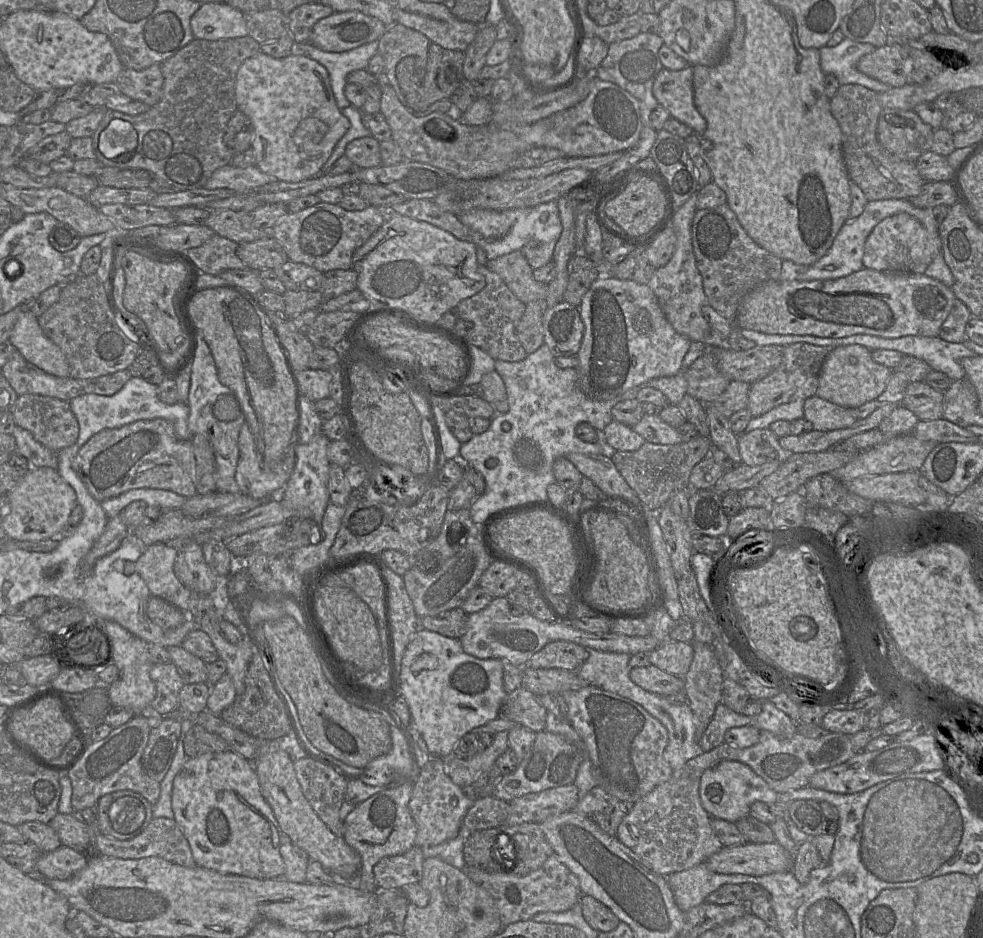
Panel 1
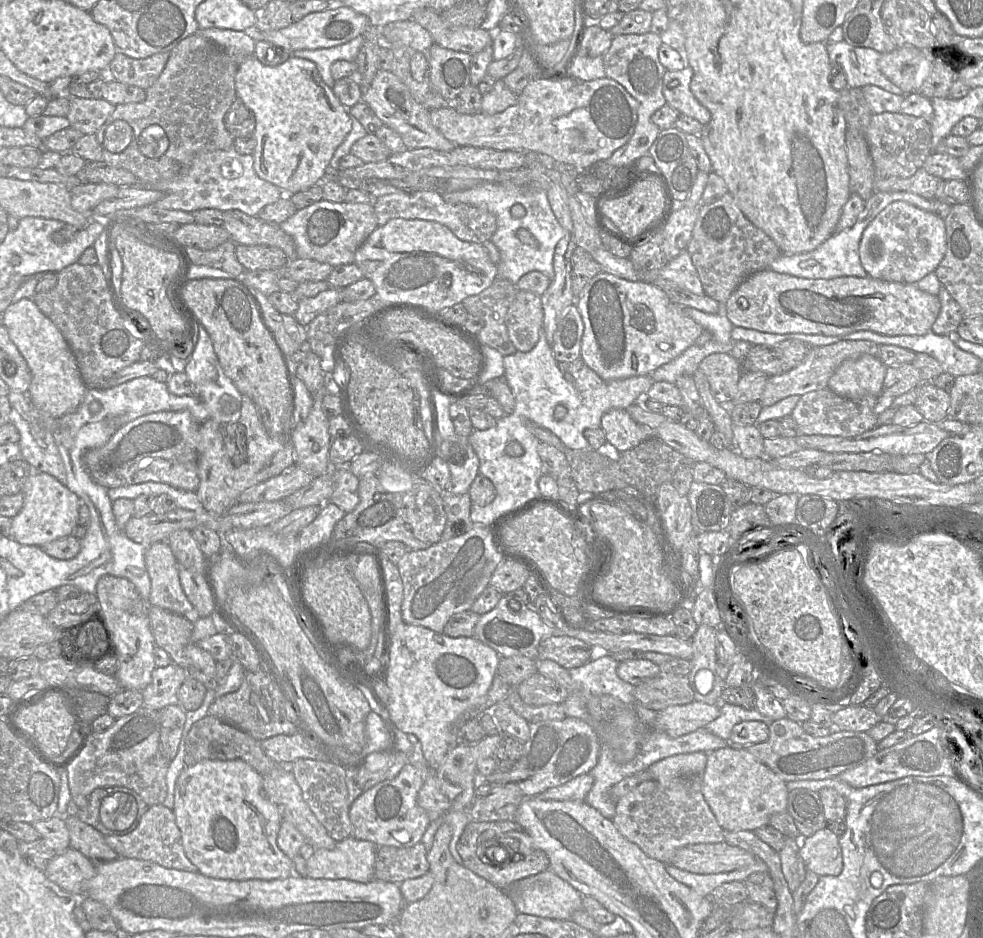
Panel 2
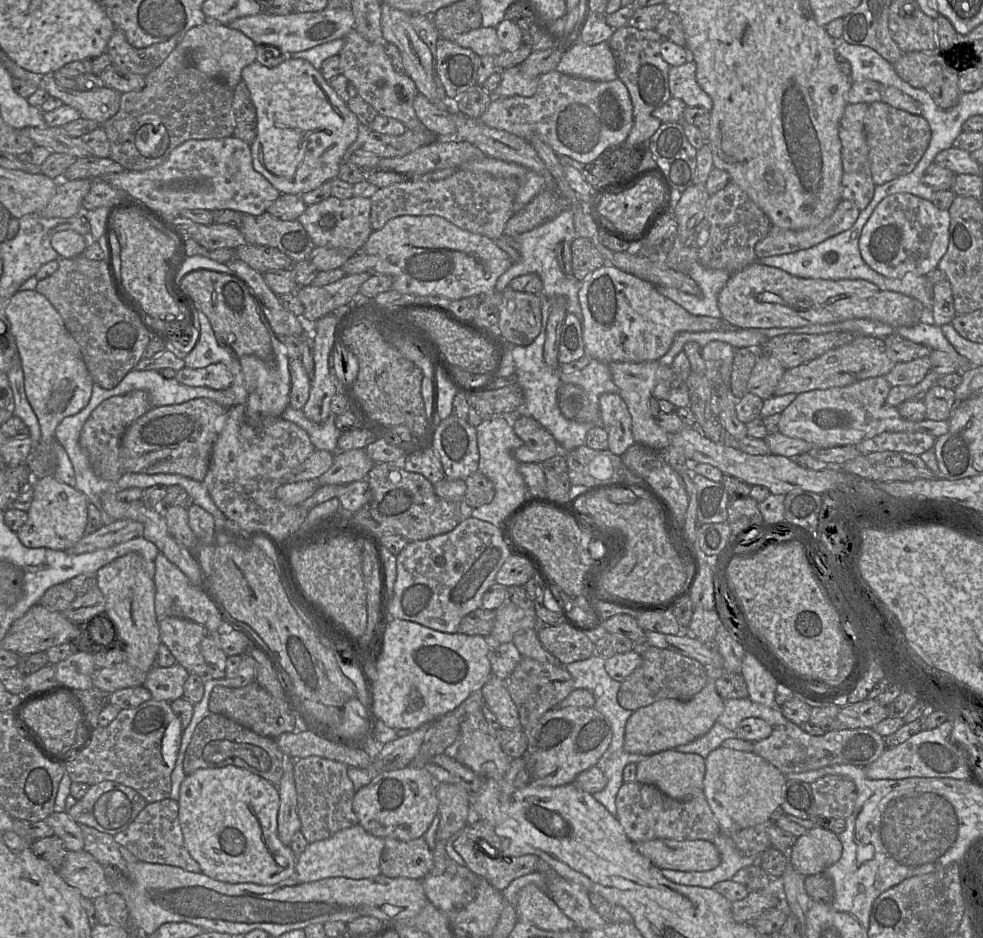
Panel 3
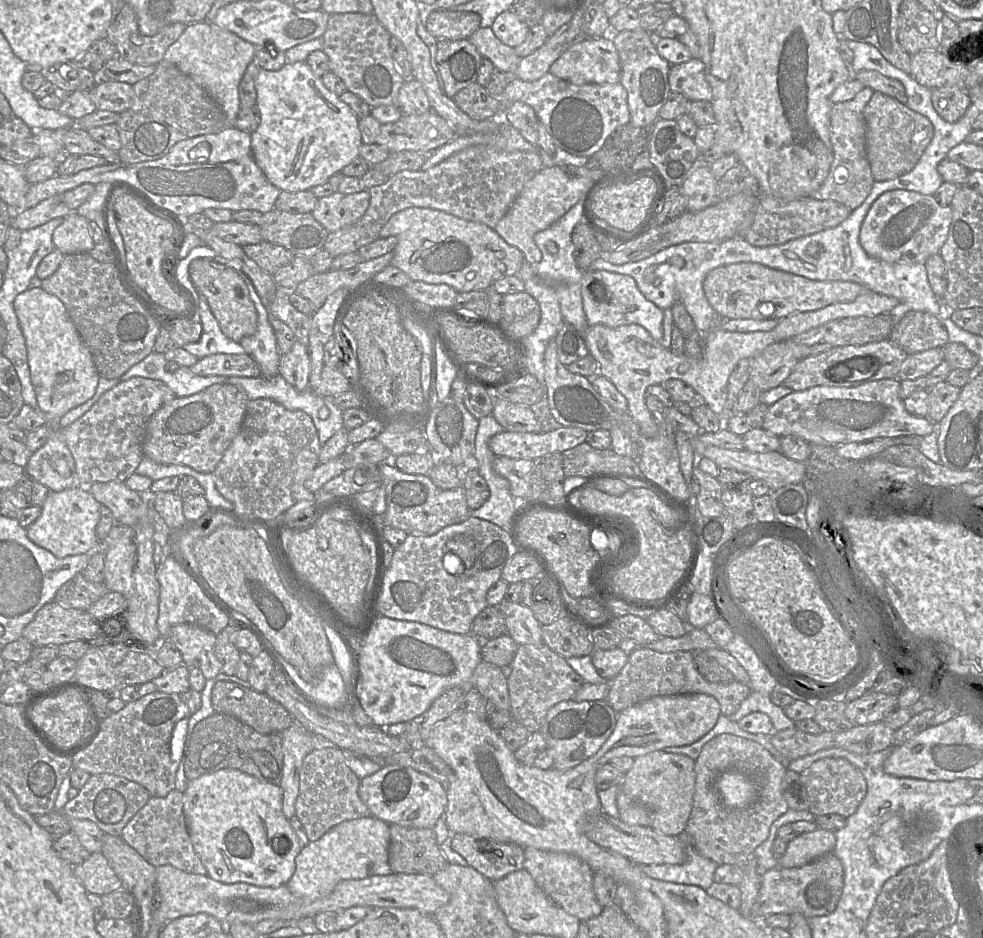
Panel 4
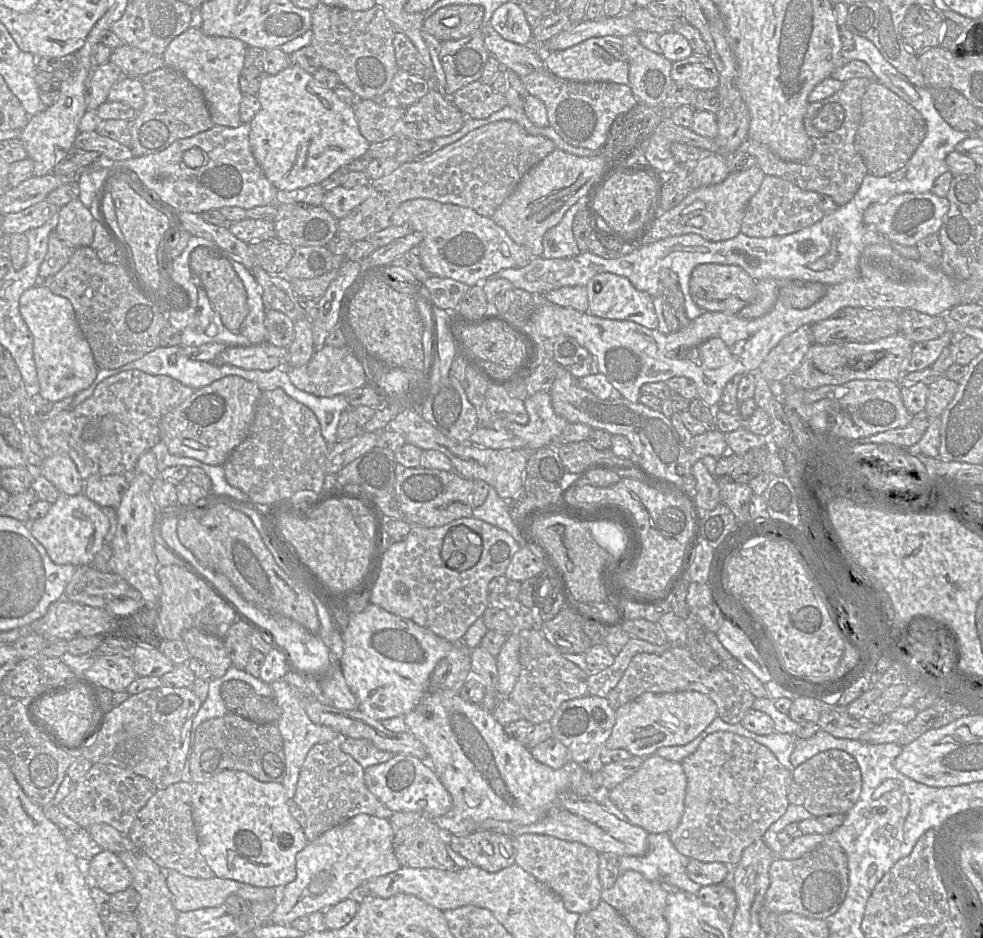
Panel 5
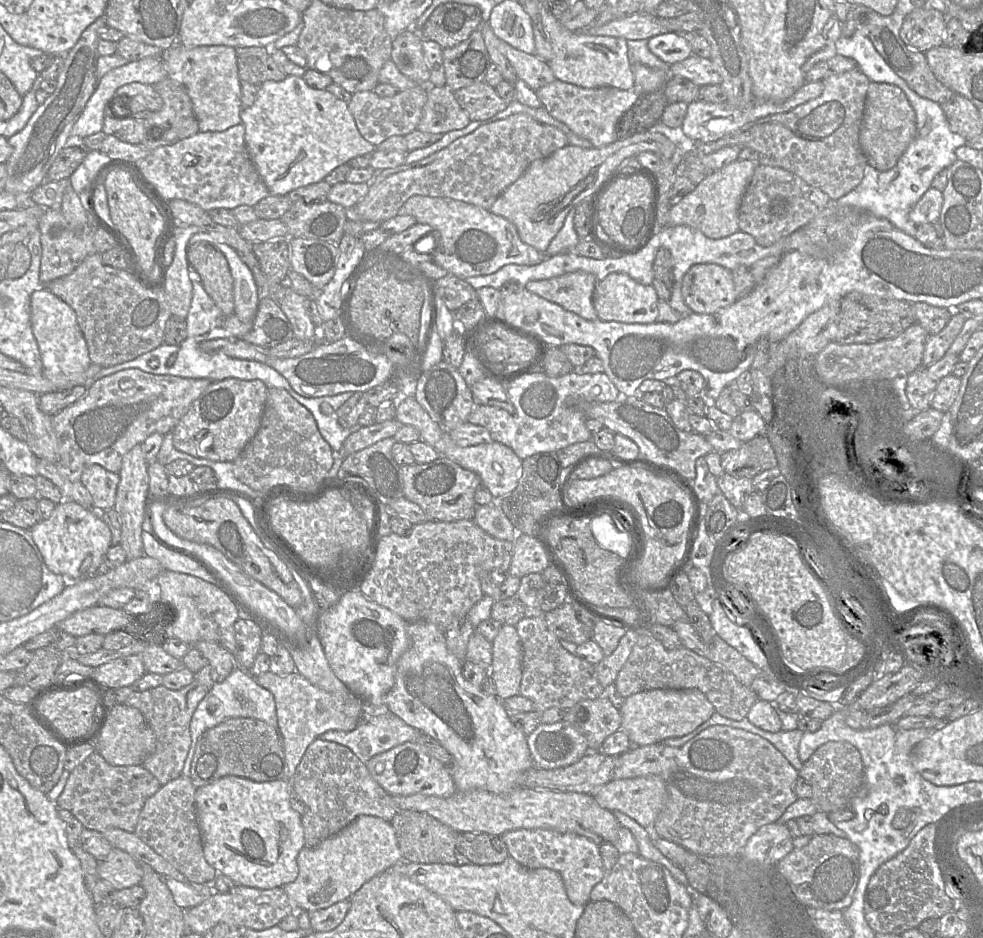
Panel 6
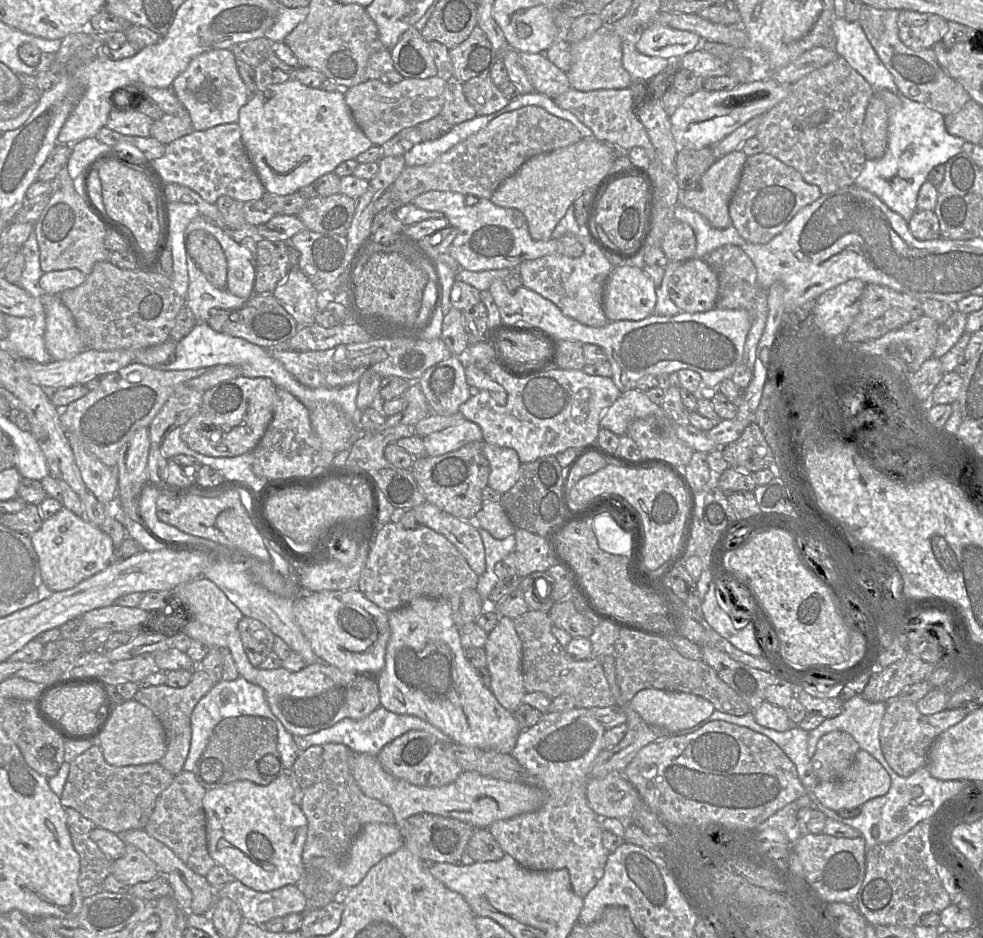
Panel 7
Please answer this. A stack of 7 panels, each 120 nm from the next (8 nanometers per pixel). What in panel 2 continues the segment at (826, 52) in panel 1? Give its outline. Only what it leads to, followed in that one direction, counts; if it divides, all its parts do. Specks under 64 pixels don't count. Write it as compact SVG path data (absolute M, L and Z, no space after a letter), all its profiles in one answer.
M844 40L826 43L826 48L831 64L838 64L844 70L847 87L862 88L866 85L875 85L895 95L906 95L880 71L880 52L871 48L852 46Z

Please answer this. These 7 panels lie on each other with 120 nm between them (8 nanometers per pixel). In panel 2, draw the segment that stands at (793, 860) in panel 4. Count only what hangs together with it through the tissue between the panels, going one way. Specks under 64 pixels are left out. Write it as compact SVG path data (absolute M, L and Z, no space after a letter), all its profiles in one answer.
M822 828L807 838L800 838L800 855L807 870L818 876L837 876L843 869L843 856L839 837Z

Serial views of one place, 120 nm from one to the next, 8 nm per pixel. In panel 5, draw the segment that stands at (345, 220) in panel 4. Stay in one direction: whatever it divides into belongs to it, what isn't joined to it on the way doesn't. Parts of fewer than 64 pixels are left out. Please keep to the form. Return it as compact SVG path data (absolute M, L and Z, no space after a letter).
M341 185L326 192L322 207L337 220L340 220L365 201L369 194L369 185L354 188L345 188Z

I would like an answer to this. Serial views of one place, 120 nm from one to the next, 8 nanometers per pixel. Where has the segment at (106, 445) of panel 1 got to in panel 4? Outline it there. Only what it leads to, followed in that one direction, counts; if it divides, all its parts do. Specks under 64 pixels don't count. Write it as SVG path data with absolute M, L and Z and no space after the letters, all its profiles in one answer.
M213 384L187 397L176 397L149 419L143 444L144 456L158 464L185 465L200 473L213 473L239 433L250 400L233 384Z

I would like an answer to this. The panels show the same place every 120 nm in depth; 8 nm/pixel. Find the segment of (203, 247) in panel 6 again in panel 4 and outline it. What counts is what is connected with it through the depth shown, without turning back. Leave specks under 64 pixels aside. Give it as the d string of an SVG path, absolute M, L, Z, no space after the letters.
M197 258L189 265L189 277L194 286L205 296L221 331L227 338L240 343L244 337L256 333L258 314L248 287L237 270L211 258Z

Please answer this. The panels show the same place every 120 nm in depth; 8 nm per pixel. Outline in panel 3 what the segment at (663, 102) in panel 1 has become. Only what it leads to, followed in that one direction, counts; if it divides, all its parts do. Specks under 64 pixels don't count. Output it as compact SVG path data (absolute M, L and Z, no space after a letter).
M694 60L680 66L670 66L668 84L672 97L681 99L686 106L702 107L711 112L712 99L696 81Z

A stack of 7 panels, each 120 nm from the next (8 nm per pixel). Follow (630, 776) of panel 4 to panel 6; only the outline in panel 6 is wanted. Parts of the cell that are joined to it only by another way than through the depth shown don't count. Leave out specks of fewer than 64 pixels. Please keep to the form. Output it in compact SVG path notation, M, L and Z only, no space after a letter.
M656 775L610 780L593 795L609 811L618 810L644 828L652 828L666 802L664 781Z

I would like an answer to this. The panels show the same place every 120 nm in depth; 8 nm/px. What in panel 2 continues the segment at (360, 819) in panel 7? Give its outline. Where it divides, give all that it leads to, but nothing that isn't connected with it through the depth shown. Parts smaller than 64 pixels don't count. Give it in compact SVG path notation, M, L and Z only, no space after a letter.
M297 759L291 763L291 771L302 790L303 799L309 805L318 821L336 841L352 836L353 827L349 818L346 770L330 761Z

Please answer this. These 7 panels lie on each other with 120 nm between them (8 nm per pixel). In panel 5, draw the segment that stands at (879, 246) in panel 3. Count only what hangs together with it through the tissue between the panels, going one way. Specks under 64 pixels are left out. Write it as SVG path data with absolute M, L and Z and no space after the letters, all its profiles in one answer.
M932 192L903 193L884 203L870 205L864 212L863 222L884 235L891 244L916 246L925 237L938 234L949 207L947 198L936 196Z

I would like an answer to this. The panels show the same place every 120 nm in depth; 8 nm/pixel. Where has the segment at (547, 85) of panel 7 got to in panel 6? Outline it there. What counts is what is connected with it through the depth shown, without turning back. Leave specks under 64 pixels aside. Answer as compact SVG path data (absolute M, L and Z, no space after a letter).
M503 40L500 42L500 51L515 69L517 77L533 90L536 91L556 79L549 62L536 54L520 51Z

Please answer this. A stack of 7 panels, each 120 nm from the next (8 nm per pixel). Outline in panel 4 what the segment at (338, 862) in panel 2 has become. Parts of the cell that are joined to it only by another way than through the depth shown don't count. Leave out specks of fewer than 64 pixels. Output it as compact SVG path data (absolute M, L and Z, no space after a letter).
M374 816L343 821L303 847L295 859L295 872L286 885L296 897L316 900L328 896L341 880L391 874L389 844L387 822Z

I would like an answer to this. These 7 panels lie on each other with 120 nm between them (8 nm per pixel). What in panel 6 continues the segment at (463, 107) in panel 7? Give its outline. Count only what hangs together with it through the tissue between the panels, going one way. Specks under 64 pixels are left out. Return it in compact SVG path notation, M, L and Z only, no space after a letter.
M426 85L427 101L417 130L426 133L445 134L465 128L470 118L458 104L454 91L447 85L442 87Z

